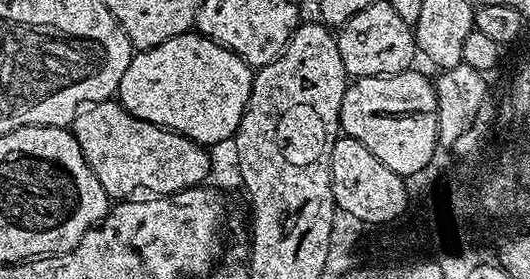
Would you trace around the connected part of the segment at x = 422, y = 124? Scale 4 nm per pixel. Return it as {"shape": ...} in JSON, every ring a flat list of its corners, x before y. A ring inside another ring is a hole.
{"shape":[[406,71,390,77,358,77,346,84,341,104,341,133,351,139,359,139,379,163,387,163,391,171,406,179,413,173,427,167,433,155,438,152,439,134,437,131,437,90,432,80,428,81,421,73]]}

